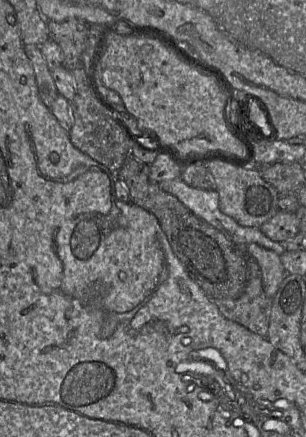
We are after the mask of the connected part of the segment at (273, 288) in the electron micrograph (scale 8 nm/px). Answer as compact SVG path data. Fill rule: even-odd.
M255 243L247 246L247 252L256 259L261 269L265 294L267 297L273 298L286 276L280 255Z

